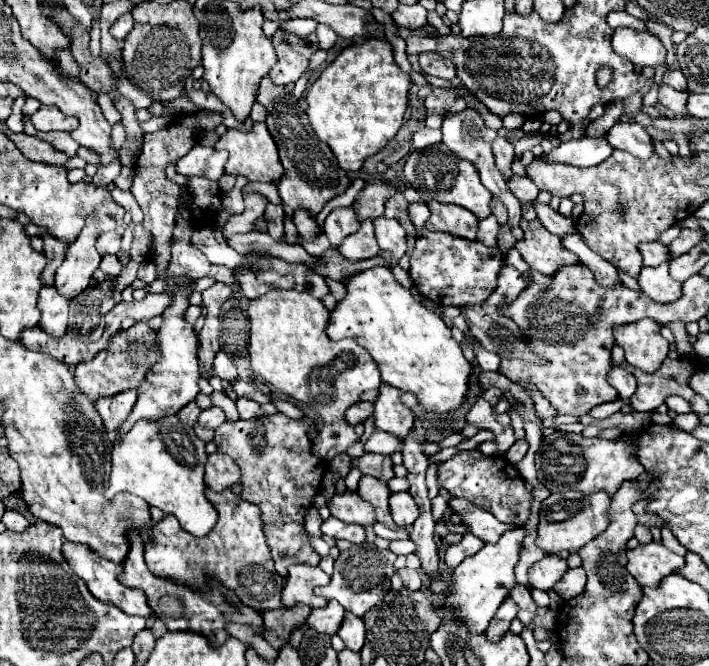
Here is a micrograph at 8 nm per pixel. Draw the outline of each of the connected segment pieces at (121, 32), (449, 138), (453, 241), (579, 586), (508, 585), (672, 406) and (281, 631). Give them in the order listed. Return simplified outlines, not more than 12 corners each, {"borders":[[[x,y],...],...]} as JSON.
{"borders":[[[124,13],[112,23],[110,33],[122,41],[134,25],[132,13]],[[468,107],[444,115],[444,143],[470,161],[522,239],[520,201],[492,163],[496,131]],[[428,231],[410,277],[436,305],[484,303],[498,247]],[[582,567],[568,569],[554,591],[572,599],[584,591],[586,573]],[[526,527],[452,571],[452,617],[484,631],[516,585]],[[666,397],[666,405],[674,413],[688,413],[690,403],[682,397]],[[296,603],[260,611],[264,639],[280,649],[304,625],[310,607]]]}

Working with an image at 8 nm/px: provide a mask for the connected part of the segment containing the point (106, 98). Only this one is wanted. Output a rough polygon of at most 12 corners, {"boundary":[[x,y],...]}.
{"boundary":[[100,93],[97,99],[105,119],[110,125],[121,122],[111,97]]}

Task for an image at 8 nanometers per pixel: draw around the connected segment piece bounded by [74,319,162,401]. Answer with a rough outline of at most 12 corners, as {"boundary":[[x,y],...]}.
{"boundary":[[142,319],[76,365],[92,401],[136,389],[160,361]]}

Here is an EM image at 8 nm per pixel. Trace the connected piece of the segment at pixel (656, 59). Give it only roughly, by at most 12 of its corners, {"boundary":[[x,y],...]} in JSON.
{"boundary":[[614,29],[612,47],[640,67],[666,61],[662,41],[648,31]]}

